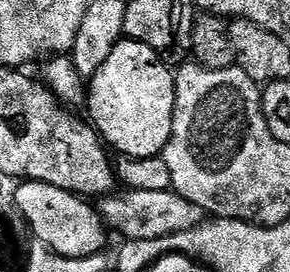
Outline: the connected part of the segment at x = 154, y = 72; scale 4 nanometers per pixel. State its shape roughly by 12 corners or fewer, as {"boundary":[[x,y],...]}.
{"boundary":[[123,39],[92,74],[91,121],[118,154],[164,154],[174,70]]}

